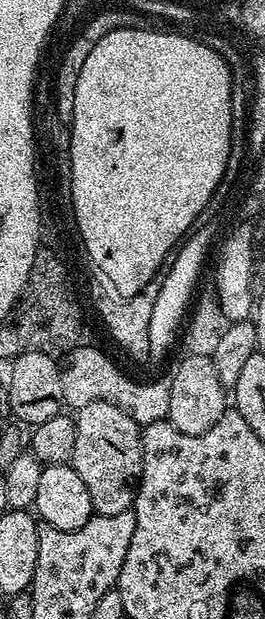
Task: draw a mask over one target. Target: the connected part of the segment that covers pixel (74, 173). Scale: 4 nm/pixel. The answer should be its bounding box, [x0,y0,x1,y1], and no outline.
[69,27,232,299]

